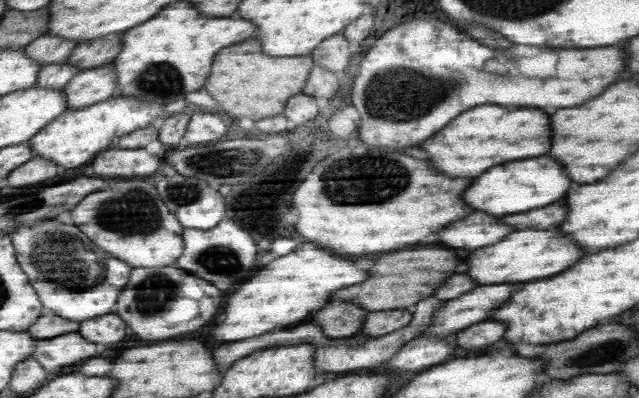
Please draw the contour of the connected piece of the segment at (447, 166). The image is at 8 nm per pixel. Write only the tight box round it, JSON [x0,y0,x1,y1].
[421,105,551,177]

